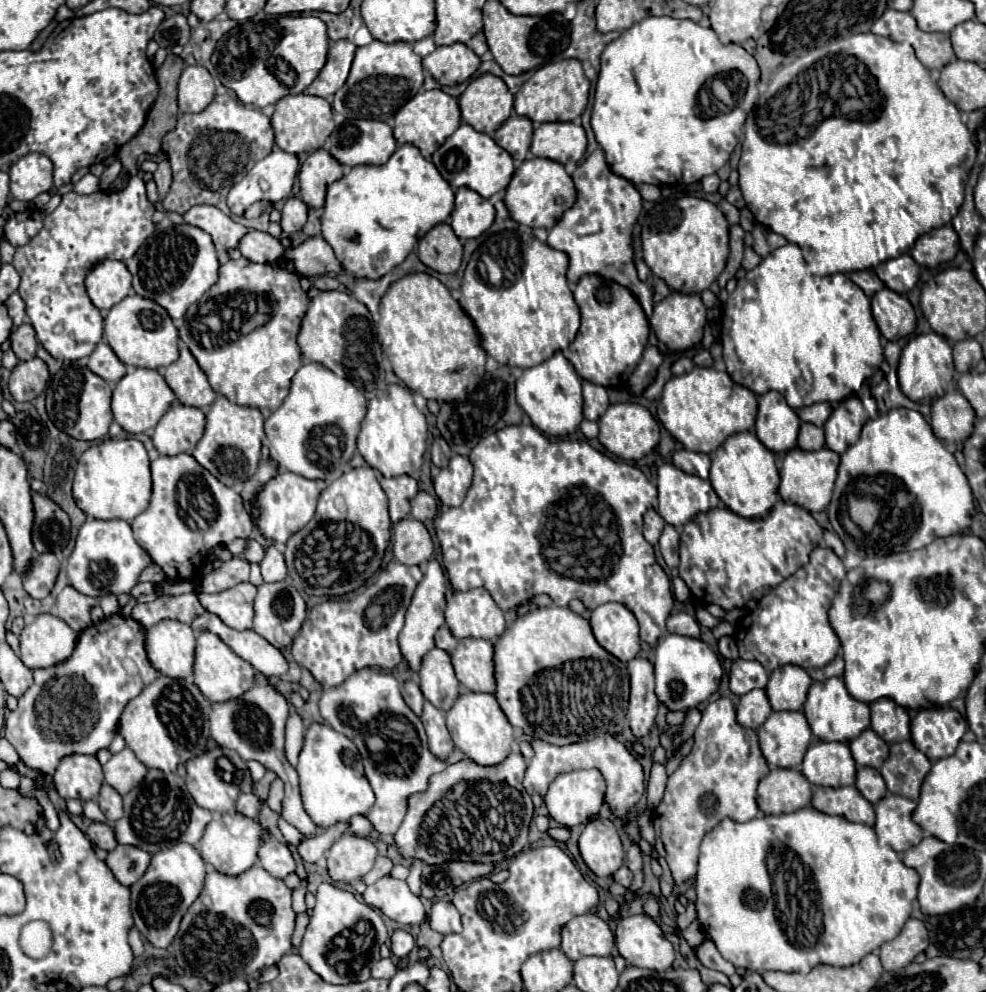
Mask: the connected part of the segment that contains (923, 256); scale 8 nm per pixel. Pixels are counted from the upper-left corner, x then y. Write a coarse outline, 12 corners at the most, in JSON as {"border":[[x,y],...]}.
{"border":[[951,225],[919,237],[911,257],[923,267],[951,261],[959,237]]}

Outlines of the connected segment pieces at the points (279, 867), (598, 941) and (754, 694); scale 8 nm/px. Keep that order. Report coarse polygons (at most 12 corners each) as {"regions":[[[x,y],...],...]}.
{"regions":[[[275,839],[259,847],[259,863],[279,879],[295,871],[285,843]],[[595,913],[563,927],[561,951],[571,961],[611,955],[615,939]],[[763,689],[737,705],[739,725],[757,731],[771,713]]]}

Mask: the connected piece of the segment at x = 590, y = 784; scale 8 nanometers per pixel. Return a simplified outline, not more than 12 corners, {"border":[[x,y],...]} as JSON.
{"border":[[597,769],[557,775],[543,801],[565,827],[599,813]]}

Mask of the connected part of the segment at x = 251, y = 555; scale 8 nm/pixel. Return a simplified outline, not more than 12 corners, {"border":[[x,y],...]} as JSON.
{"border":[[255,539],[243,551],[249,563],[261,563],[265,549]]}

